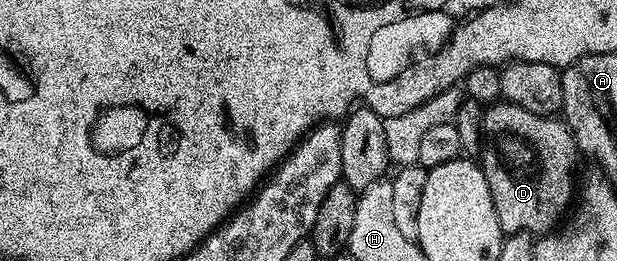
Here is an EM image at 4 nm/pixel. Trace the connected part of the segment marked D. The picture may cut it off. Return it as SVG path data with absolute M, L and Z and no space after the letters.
M504 99L485 109L481 124L479 164L487 179L487 187L491 187L491 199L495 203L495 215L501 224L502 234L544 235L558 228L575 197L573 168L577 165L577 157L579 158L579 150L575 139L560 116L534 115L532 111L523 111L523 107L515 107Z

